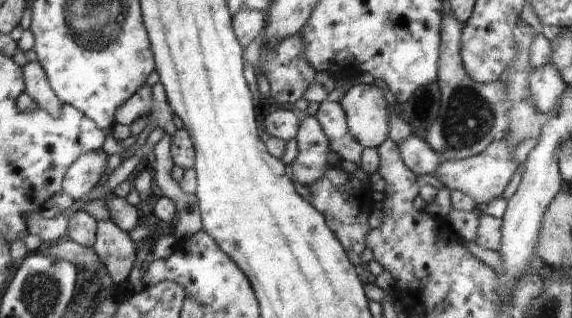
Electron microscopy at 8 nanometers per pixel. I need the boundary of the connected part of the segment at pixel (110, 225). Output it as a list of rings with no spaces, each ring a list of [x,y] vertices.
[[[99,220],[93,248],[116,286],[129,278],[137,246],[128,232],[123,232],[111,220]]]

